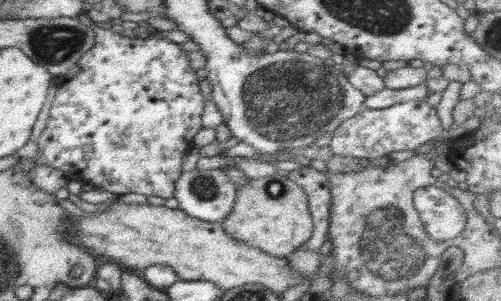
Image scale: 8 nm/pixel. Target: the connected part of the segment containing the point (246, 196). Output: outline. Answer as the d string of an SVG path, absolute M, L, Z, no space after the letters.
M281 172L261 179L250 178L247 185L238 188L233 211L220 224L233 239L257 247L271 257L277 258L286 258L293 250L301 248L303 243L307 244L313 235L313 218L311 218L307 205L307 193Z

